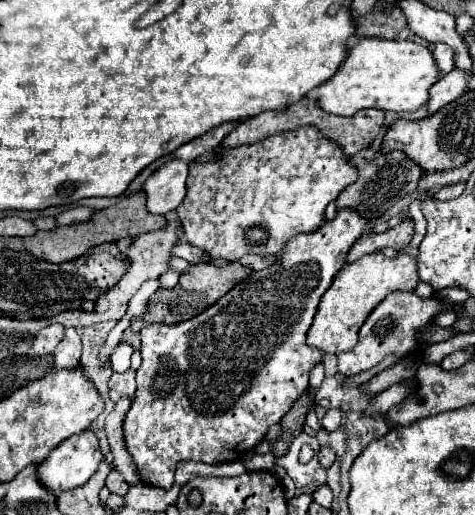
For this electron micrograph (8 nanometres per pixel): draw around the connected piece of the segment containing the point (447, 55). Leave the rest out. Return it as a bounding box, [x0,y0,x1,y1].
[434,44,454,74]

